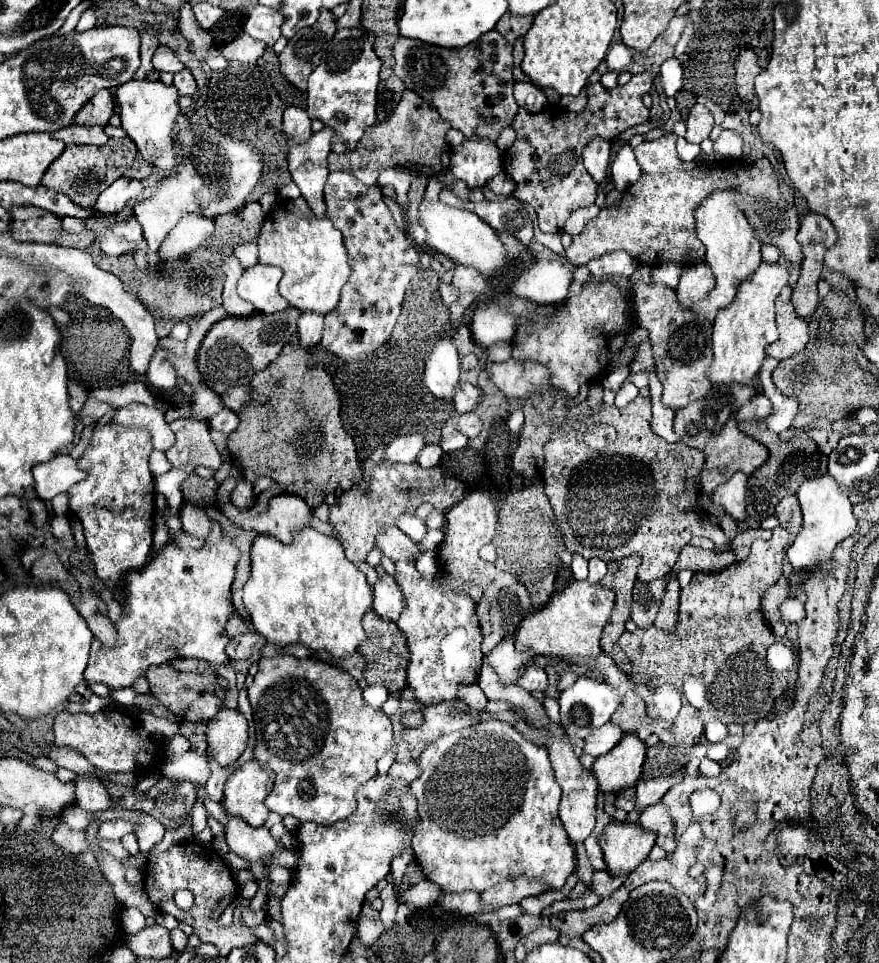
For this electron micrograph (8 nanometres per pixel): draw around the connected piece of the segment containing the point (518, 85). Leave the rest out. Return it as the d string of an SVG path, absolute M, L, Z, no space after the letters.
M515 82L513 90L515 90L517 104L521 108L525 108L527 112L539 112L547 104L547 96L537 86L533 86L531 82Z

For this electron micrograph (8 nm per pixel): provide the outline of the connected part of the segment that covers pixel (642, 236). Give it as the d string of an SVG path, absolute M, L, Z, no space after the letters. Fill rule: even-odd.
M667 132L665 136L643 142L635 148L635 156L643 168L641 178L625 190L621 202L617 206L601 208L599 216L589 220L581 234L573 236L569 248L565 248L565 258L573 266L587 264L591 258L603 256L611 250L623 248L635 260L641 262L675 262L675 264L695 264L705 262L705 246L695 234L695 218L693 212L715 190L723 188L739 188L745 194L743 212L753 224L763 244L775 244L793 264L801 264L803 254L797 242L797 210L791 202L787 202L781 192L773 168L767 158L761 158L755 164L747 164L745 160L721 160L715 166L705 166L699 162L683 162L675 150L677 136Z

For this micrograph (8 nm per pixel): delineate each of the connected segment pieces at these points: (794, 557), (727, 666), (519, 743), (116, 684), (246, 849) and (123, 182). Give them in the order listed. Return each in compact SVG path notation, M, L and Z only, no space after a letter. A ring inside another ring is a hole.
M823 474L819 478L805 480L797 490L797 498L803 510L803 530L789 546L787 558L795 570L823 568L825 572L831 572L835 566L833 548L839 542L843 542L847 536L851 536L853 530L857 528L857 520L851 512L849 494L837 484L837 480L833 480L833 476Z
M775 528L773 538L757 540L743 562L735 562L721 572L697 572L691 584L681 590L679 626L673 634L655 630L655 626L621 634L619 646L631 660L631 680L656 693L652 700L644 700L648 715L653 719L673 719L669 730L684 730L684 742L693 745L703 734L701 708L706 704L711 704L723 724L759 724L763 716L769 716L769 708L777 704L777 696L785 691L785 680L797 678L793 666L785 672L769 668L767 650L779 638L761 614L763 594L783 574L781 564L787 540L787 530ZM735 654L749 654L749 666Z
M487 720L487 722L479 722L475 726L469 726L465 730L459 732L451 732L445 734L441 738L437 738L435 742L431 742L427 746L427 750L419 756L417 760L419 768L421 768L421 776L417 780L411 782L409 790L411 794L417 798L417 812L419 812L419 824L415 826L415 836L413 836L413 852L417 862L423 868L423 874L435 882L443 892L465 892L465 890L475 890L475 892L483 892L493 888L495 884L499 884L505 878L533 878L533 880L543 880L545 884L549 884L553 890L563 888L567 876L575 870L575 852L573 852L573 844L557 816L557 806L559 806L559 798L561 798L561 788L557 786L557 780L553 776L553 768L551 762L547 758L547 748L539 746L531 740L527 740L525 736L521 736L513 726L509 726L507 722L501 720Z
M229 536L201 550L179 548L175 542L163 546L147 566L127 576L123 614L121 622L115 624L117 646L101 648L99 654L91 656L85 680L103 682L109 688L125 688L135 678L145 676L153 664L175 658L201 658L217 668L217 674L228 680L229 687L236 685L236 672L227 666L225 646L229 638L225 634L225 622L233 614L229 588L237 560L239 550L231 544Z
M233 816L227 818L225 838L229 848L249 864L265 862L267 856L272 855L280 845L265 826L253 828L241 818L233 818Z
M121 176L107 190L101 192L101 196L97 198L95 208L101 214L117 214L117 212L121 212L125 208L125 204L131 198L139 198L141 192L143 192L143 182L141 180Z

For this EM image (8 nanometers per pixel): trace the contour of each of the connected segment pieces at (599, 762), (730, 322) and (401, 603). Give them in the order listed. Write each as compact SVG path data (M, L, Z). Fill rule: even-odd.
M625 734L611 752L595 758L591 772L595 780L599 780L599 790L621 792L635 786L645 752L647 746L635 734Z
M761 262L759 268L739 284L735 300L717 312L713 324L713 364L709 370L709 380L713 384L753 384L761 362L765 358L765 346L779 338L775 326L775 300L779 292L787 286L789 272L785 266Z
M385 576L379 578L375 584L375 602L373 602L373 610L391 622L397 622L401 610L405 608L405 600L403 600L403 592L399 588L399 584L395 582L393 576Z

